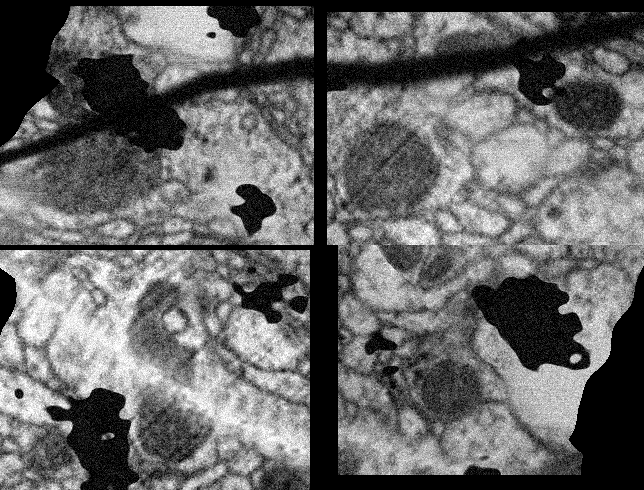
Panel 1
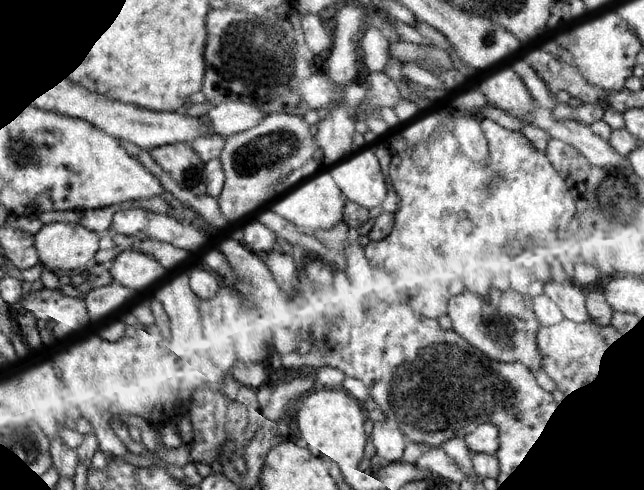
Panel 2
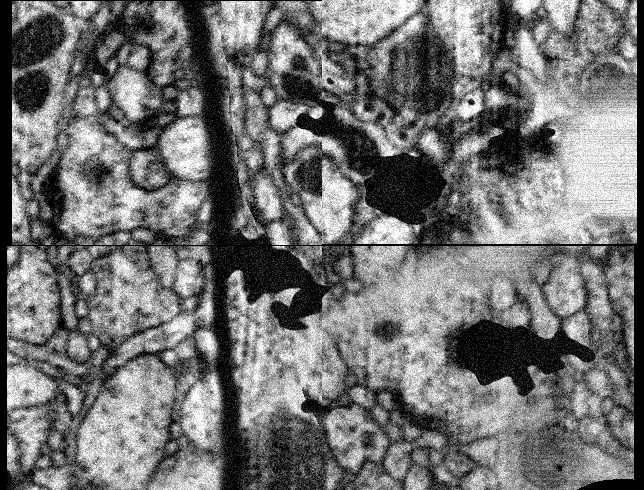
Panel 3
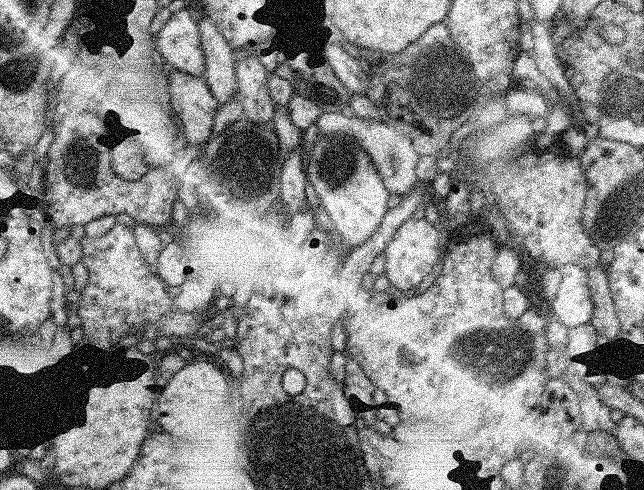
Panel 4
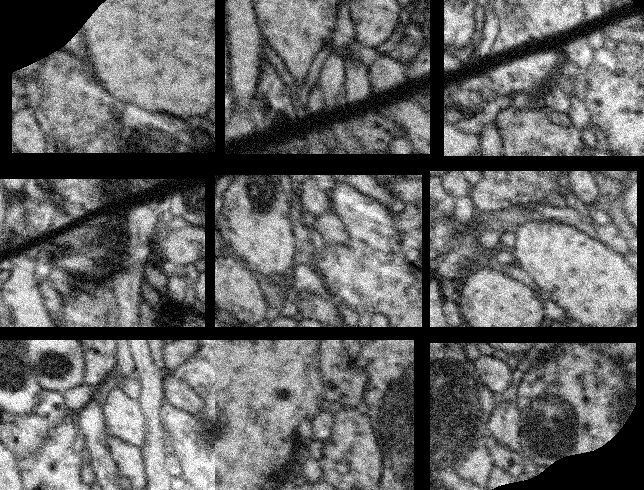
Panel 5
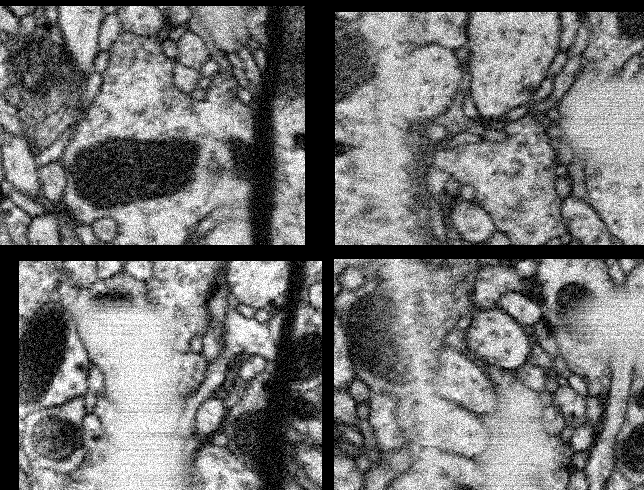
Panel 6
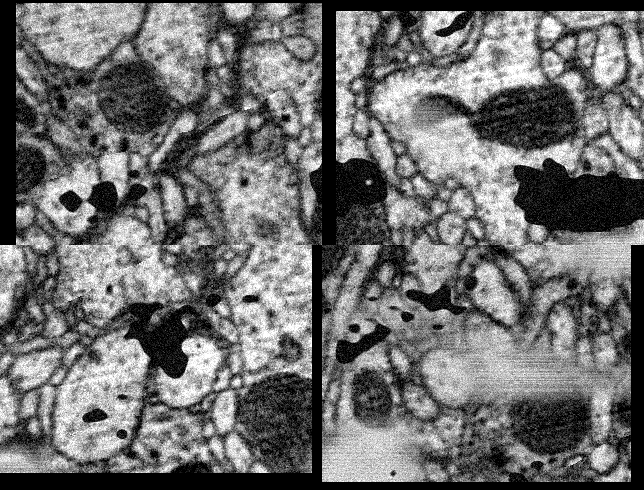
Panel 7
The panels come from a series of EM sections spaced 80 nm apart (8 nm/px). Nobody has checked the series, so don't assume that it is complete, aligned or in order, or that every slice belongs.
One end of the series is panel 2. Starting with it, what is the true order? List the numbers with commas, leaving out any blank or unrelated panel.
2, 5, 3, 4, 7, 6, 1

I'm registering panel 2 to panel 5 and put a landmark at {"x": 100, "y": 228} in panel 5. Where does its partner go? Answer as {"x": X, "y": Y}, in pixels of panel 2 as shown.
{"x": 335, "y": 49}

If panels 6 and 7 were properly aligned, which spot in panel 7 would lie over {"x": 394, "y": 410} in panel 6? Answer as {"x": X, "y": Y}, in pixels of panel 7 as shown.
{"x": 558, "y": 335}

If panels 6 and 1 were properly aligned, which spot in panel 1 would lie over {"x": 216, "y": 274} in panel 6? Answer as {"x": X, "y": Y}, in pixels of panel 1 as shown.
{"x": 260, "y": 375}

